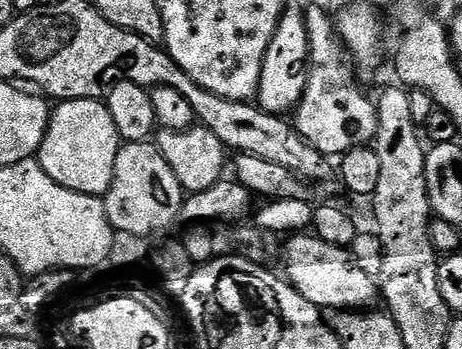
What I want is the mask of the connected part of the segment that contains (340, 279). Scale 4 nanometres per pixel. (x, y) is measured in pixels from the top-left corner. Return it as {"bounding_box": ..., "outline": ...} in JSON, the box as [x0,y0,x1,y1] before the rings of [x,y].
{"bounding_box":[282,234,378,310],"outline":[[[296,234],[283,245],[282,264],[288,267],[286,279],[293,288],[302,294],[315,308],[331,310],[347,308],[349,310],[368,310],[378,300],[378,284],[370,274],[358,270],[352,263],[349,249],[330,246],[322,242],[315,234]]]}

